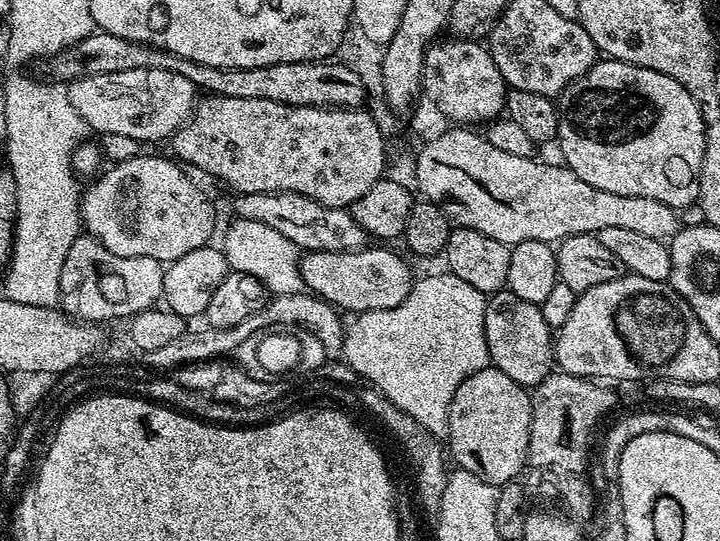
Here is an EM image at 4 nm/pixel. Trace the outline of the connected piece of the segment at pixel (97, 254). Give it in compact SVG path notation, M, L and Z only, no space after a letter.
M76 236L64 255L59 274L61 311L81 323L107 324L110 320L131 319L155 307L163 297L164 269L158 259L114 254L92 236Z

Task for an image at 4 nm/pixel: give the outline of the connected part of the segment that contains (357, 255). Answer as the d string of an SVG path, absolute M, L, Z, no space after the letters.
M365 246L359 251L338 253L305 251L300 258L300 273L305 287L312 295L321 296L333 308L345 313L390 310L406 302L414 283L414 275L408 269L407 262L388 248L391 247Z

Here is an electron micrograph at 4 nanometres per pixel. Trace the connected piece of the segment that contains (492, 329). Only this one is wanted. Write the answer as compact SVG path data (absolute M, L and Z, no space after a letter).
M510 291L494 292L486 302L486 346L491 367L502 370L523 388L533 389L554 371L554 329L542 318L542 310L534 302L518 298Z

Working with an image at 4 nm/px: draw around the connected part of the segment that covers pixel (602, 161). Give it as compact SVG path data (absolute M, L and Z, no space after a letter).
M604 58L593 64L592 69L585 76L577 78L560 93L558 107L560 109L558 145L560 144L560 152L564 155L562 160L570 171L578 174L578 178L582 178L582 182L590 182L590 186L598 186L598 190L610 190L610 194L658 198L658 202L666 202L666 206L677 210L684 210L689 204L697 203L700 195L700 167L704 157L704 119L698 110L698 102L694 102L691 94L681 84L674 82L674 78L670 78L666 74L658 74L658 70L650 70L621 60Z

